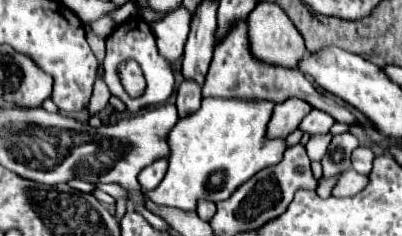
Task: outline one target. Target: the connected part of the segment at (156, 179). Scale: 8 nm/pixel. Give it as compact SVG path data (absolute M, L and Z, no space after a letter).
M158 157L152 165L148 165L148 167L138 175L138 181L140 181L142 189L144 189L144 191L150 191L150 189L158 187L158 183L162 181L166 169L168 169L168 159L166 159L166 157Z

